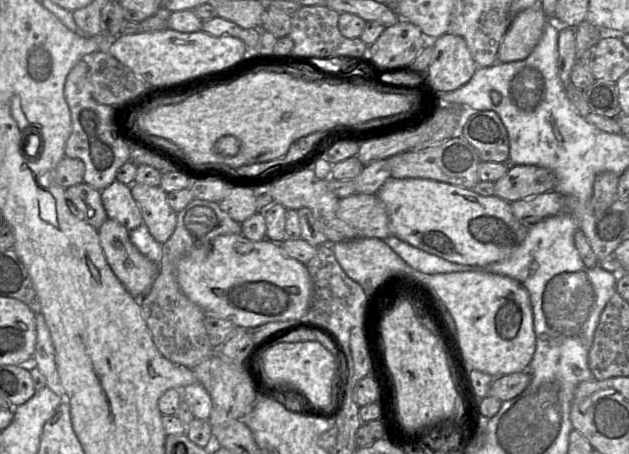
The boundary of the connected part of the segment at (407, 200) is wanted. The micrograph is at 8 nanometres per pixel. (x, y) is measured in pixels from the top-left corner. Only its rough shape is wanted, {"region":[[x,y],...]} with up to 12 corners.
{"region":[[390,177],[391,235],[456,264],[502,261],[529,229],[510,202]]}

